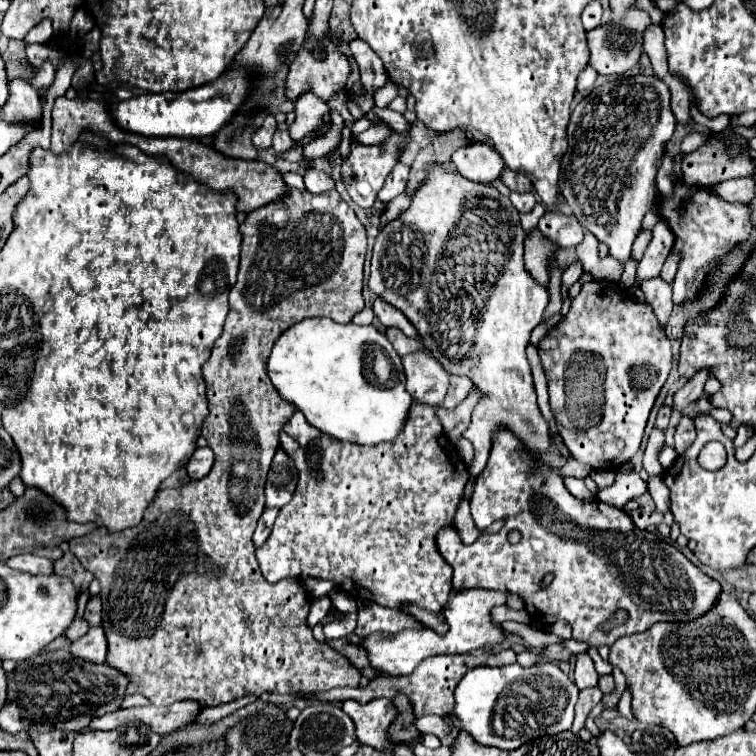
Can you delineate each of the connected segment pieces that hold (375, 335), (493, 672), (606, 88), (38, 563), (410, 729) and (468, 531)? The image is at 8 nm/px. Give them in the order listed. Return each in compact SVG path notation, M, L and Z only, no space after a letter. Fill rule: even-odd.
M306 318L290 330L286 330L272 348L268 358L268 376L274 382L276 390L292 402L306 420L316 426L318 430L330 434L340 442L354 442L354 444L380 444L392 442L404 428L414 398L406 392L404 384L404 370L398 352L392 348L388 338L380 334L374 326L356 326L356 324L338 324L330 318ZM376 350L382 350L388 358L388 372L382 372L382 382L376 372Z
M544 662L544 664L534 664L530 668L524 668L520 664L510 664L510 666L478 666L470 670L458 684L456 688L456 706L452 724L458 730L466 730L474 736L476 742L482 742L486 746L496 746L502 750L516 750L522 744L546 736L546 734L558 734L564 730L570 730L572 726L572 716L574 716L574 704L578 700L578 688L574 680L564 674L558 664L554 662Z
M626 76L594 88L572 112L568 124L568 150L560 164L560 192L578 222L610 248L622 264L630 258L632 242L640 232L642 218L650 210L656 192L656 172L666 154L666 144L676 128L670 110L670 90L658 76Z
M20 554L6 560L10 568L30 572L30 574L54 574L54 562L50 558L34 556L34 554Z
M396 698L394 700L398 716L392 722L392 726L388 728L388 740L398 744L398 742L408 742L414 736L418 736L418 730L414 726L414 712L410 710L410 702L406 702L406 698Z
M464 496L460 508L458 508L458 514L454 518L454 526L456 526L456 532L460 534L462 542L466 545L474 543L474 540L478 538L478 530L472 522L472 516L470 516L470 506L468 506L468 498Z

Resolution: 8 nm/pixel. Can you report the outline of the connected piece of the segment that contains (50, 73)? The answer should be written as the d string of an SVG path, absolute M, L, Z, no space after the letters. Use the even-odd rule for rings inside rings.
M44 62L44 64L38 68L38 72L36 72L36 76L34 76L34 82L36 82L38 88L50 86L50 84L54 82L54 68L52 68L48 62Z

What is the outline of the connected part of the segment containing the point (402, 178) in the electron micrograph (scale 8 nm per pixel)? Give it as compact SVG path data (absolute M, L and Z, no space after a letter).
M398 162L398 164L392 168L392 172L388 174L388 178L386 178L382 190L378 192L378 200L384 202L384 204L388 204L388 202L394 200L398 194L402 194L402 192L406 190L406 184L408 184L408 172L410 172L410 168L404 166L402 162Z

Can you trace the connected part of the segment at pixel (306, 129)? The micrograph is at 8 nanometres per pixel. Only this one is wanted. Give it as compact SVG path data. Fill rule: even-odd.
M304 94L302 98L298 98L296 122L288 128L290 136L298 142L298 146L306 134L312 134L312 130L322 122L322 116L328 110L330 110L330 106L326 102L322 102L320 98L314 98L314 94Z

